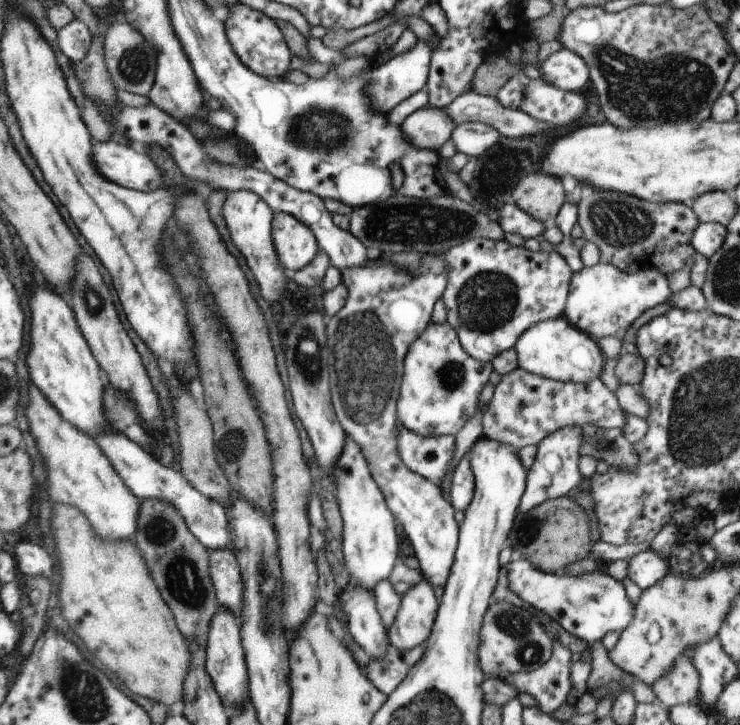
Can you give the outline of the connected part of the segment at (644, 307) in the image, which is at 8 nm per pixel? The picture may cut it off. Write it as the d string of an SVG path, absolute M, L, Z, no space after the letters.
M598 262L590 267L581 267L571 276L571 287L567 302L564 304L563 317L581 332L589 333L595 340L614 337L623 342L629 336L632 324L652 308L661 308L661 304L688 312L706 309L706 302L700 287L689 285L679 292L668 287L667 273L647 266L637 272L621 272L610 264Z

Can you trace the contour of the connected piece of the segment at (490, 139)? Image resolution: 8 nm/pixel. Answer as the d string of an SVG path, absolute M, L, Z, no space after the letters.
M467 122L453 128L451 144L455 152L469 158L478 157L481 152L493 146L498 139L499 134L493 127L482 122Z

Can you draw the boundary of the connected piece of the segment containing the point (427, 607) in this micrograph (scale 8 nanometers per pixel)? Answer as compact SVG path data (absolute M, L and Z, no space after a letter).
M421 580L403 592L393 624L386 630L391 646L400 650L411 650L421 645L432 630L431 624L437 610L437 602L428 581Z

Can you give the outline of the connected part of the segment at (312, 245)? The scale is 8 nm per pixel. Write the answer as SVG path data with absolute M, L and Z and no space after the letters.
M285 212L275 214L272 240L275 243L276 255L288 273L307 266L319 249L319 243L311 229Z

